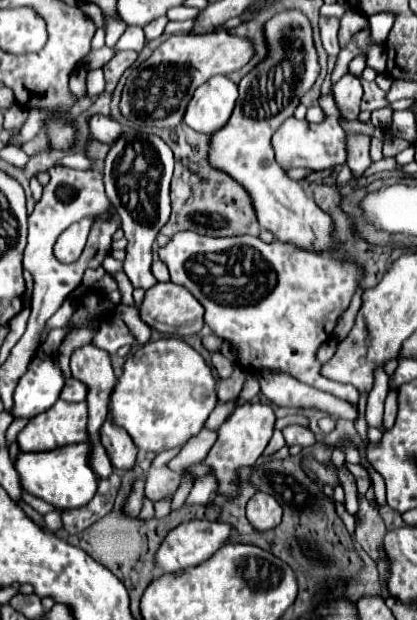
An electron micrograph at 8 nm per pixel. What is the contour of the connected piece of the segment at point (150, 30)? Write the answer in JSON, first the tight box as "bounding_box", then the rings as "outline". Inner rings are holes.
{"bounding_box":[144,16,168,40],"outline":[[[160,16],[160,18],[152,20],[152,22],[144,28],[146,38],[148,38],[148,40],[154,40],[154,38],[162,36],[162,30],[164,30],[164,26],[166,26],[166,24],[168,24],[168,18],[166,18],[166,16]]]}

